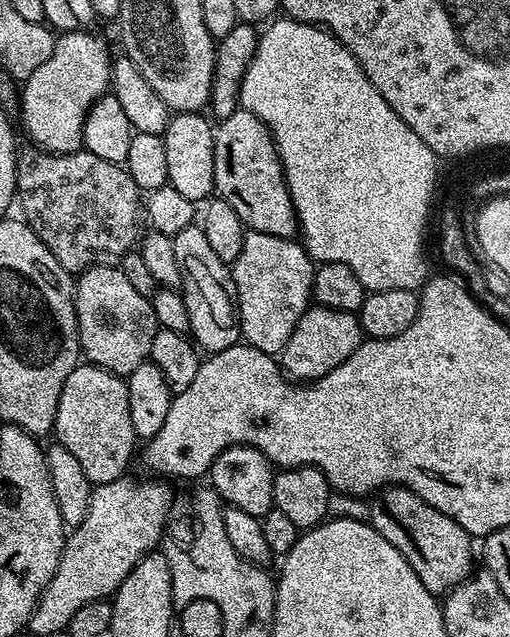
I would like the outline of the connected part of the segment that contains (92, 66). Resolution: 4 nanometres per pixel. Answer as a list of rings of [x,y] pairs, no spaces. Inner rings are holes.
[[[95,30],[65,31],[57,38],[54,53],[46,57],[46,62],[38,65],[30,77],[23,80],[22,90],[18,95],[18,112],[24,122],[24,131],[29,135],[35,146],[51,151],[54,155],[72,155],[84,146],[84,122],[88,110],[99,101],[102,96],[109,94],[112,82],[113,56],[108,56],[108,47],[100,35],[95,35]]]

